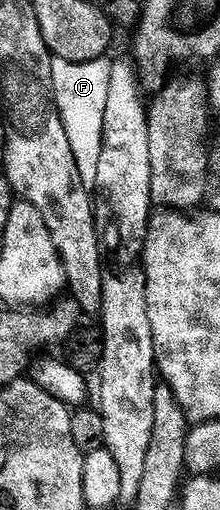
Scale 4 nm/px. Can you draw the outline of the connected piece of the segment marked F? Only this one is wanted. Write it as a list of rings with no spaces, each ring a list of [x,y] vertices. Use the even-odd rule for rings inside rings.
[[[105,57],[85,64],[72,64],[71,61],[54,58],[51,65],[53,100],[63,121],[67,141],[71,141],[71,153],[75,153],[79,177],[91,193],[97,191],[99,153],[103,149],[103,112],[107,109],[107,88],[111,85],[112,67]]]

